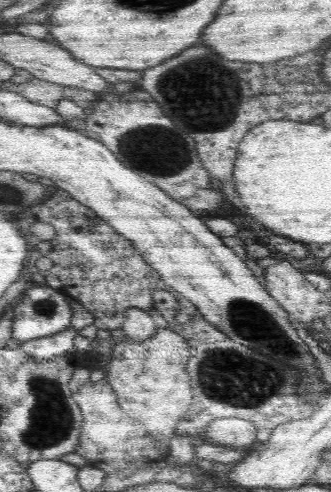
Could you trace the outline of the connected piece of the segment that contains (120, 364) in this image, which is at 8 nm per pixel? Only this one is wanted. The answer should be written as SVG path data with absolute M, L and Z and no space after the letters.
M158 328L151 339L125 339L112 342L110 346L111 360L102 382L112 387L120 408L130 418L144 425L151 439L158 439L168 450L177 424L193 401L191 378L186 372L186 365L192 358L189 342L176 330Z

